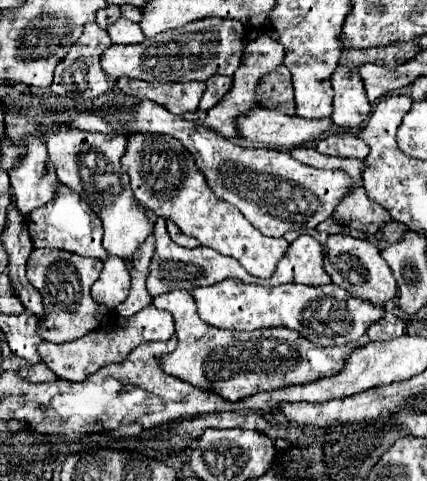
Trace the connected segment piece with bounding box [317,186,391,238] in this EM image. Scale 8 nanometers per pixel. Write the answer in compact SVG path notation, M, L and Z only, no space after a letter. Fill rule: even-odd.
M353 186L329 216L329 220L321 222L317 230L325 230L329 234L345 234L351 230L351 236L365 238L365 234L375 234L387 220L391 220L385 208L379 208L377 202L369 200L363 186Z

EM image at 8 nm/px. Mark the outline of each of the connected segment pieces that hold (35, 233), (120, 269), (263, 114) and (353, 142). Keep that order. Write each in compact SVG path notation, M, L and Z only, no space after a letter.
M67 186L59 188L57 196L49 204L37 208L33 216L29 216L29 234L35 248L59 248L79 256L93 256L99 260L105 260L109 256L101 244L103 226L99 216L89 208L89 204L85 204L77 196L77 192Z
M109 256L105 260L101 276L91 288L91 296L99 304L105 304L109 310L113 310L127 298L129 288L131 288L131 276L125 262L117 256Z
M255 110L237 120L241 136L251 142L271 148L297 148L321 138L333 128L331 118L305 120L301 116L287 116L277 110Z
M333 132L317 142L317 150L329 156L341 158L367 158L369 146L361 142L353 132Z

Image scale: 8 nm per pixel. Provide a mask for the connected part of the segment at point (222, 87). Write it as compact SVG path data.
M211 76L207 82L205 82L205 94L203 94L203 98L201 98L201 104L199 104L199 108L201 110L209 110L211 106L215 106L225 94L227 94L227 90L231 88L231 82L233 82L233 78L231 76Z

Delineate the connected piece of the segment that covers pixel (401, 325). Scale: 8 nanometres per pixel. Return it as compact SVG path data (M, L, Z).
M389 310L381 320L377 320L377 324L371 324L367 328L369 340L391 340L395 336L403 336L405 332L407 332L407 324Z

